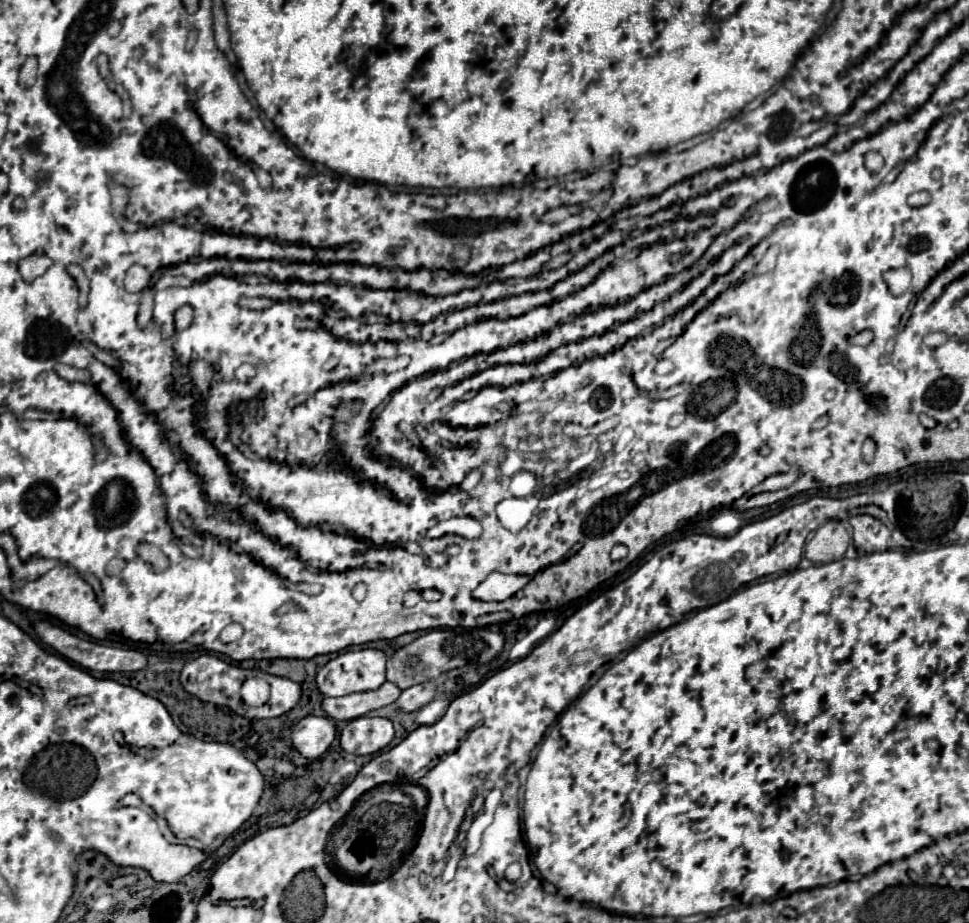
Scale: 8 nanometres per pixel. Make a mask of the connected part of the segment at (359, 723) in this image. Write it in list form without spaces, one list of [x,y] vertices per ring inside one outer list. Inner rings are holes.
[[[357,717],[341,731],[341,749],[353,755],[371,755],[385,749],[395,737],[393,723],[383,717]]]

